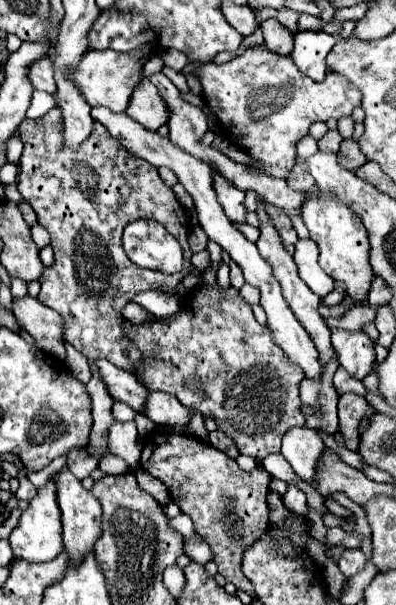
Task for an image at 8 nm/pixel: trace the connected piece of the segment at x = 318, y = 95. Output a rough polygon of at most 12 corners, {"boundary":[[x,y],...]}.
{"boundary":[[253,45],[199,65],[203,101],[233,147],[287,179],[311,123],[343,119],[361,91],[317,83]]}

